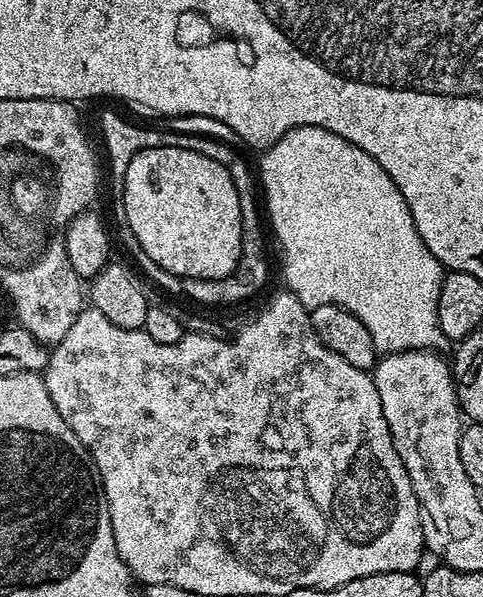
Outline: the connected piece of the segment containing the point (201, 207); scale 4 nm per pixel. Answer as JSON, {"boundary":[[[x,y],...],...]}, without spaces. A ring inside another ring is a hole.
{"boundary":[[[162,146],[130,158],[122,201],[126,222],[142,250],[173,278],[226,278],[240,261],[242,210],[234,178],[214,158],[190,149]]]}

